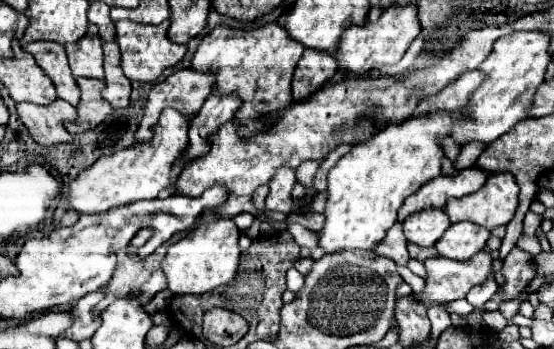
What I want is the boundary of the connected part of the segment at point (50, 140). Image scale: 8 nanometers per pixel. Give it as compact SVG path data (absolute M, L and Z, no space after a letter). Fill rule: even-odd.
M55 99L49 105L17 103L17 113L39 145L57 145L73 141L73 137L63 125L65 121L75 121L77 111L73 105L61 99Z

